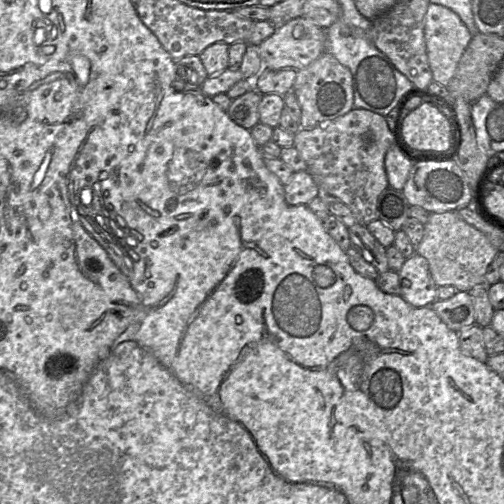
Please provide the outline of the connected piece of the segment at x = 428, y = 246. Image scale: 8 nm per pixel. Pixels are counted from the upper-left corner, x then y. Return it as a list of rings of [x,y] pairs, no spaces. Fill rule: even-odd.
[[[457,211],[430,213],[424,224],[423,237],[415,253],[423,256],[437,286],[453,286],[458,292],[467,292],[485,283],[485,273],[498,250],[477,228],[468,224]]]

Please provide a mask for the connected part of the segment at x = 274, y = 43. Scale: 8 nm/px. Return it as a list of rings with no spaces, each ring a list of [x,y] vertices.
[[[300,16],[276,27],[275,32],[257,47],[257,51],[263,67],[271,70],[285,68],[300,70],[310,65],[325,52],[325,29]]]

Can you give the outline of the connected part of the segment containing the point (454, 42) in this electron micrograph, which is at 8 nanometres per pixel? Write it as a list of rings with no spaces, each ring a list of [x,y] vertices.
[[[430,2],[424,17],[424,39],[434,82],[447,87],[472,37],[456,13],[447,7]]]

